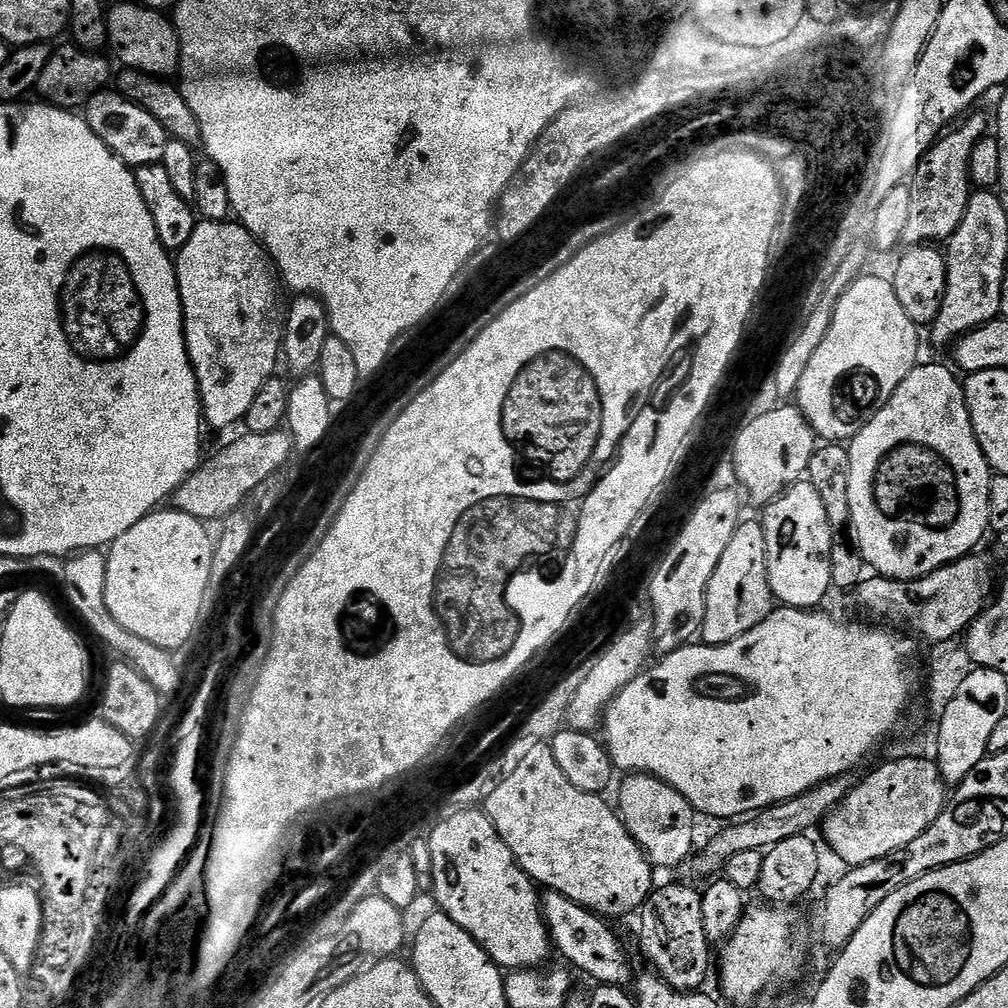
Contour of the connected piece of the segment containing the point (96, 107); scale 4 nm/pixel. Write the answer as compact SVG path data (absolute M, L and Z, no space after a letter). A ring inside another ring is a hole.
M105 90L90 97L86 105L86 119L90 130L94 130L94 134L98 134L102 142L106 142L106 146L119 160L123 160L133 169L147 164L158 164L162 154L166 154L166 142L170 137L167 130L160 125L160 120L146 114L142 106L130 102L119 91Z

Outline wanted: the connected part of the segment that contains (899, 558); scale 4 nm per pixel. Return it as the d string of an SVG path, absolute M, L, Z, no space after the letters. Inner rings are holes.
M923 364L912 369L910 375L900 383L898 390L894 390L894 394L886 402L886 406L882 406L882 410L878 410L876 417L859 434L853 436L848 444L850 514L852 515L850 532L851 535L856 535L854 543L865 565L875 575L884 576L887 580L917 580L923 576L929 576L934 570L953 564L955 560L961 560L963 556L969 555L975 549L972 547L983 538L984 531L987 533L990 528L988 522L990 518L990 486L994 473L989 468L988 459L985 458L982 446L974 434L974 426L970 418L968 403L964 397L964 385L961 377L951 367L948 369L944 364Z

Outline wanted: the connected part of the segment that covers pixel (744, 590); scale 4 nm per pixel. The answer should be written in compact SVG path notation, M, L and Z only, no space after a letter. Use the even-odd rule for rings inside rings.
M759 519L741 522L734 530L734 536L727 543L722 558L718 561L717 569L710 578L708 589L705 592L705 622L701 626L699 635L705 644L725 644L734 642L734 638L742 638L754 626L758 626L767 618L774 607L774 597L768 581L768 555L766 554L766 530Z

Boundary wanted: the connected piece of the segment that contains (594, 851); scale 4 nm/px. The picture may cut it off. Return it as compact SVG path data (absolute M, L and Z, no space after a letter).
M546 743L534 746L534 750L522 758L518 770L496 787L482 808L498 830L502 842L506 842L514 854L520 869L541 889L566 894L566 898L578 902L578 906L588 908L597 916L628 916L632 911L633 915L644 907L654 891L654 865L640 843L626 830L619 811L613 805L611 808L604 799L603 795L578 790L578 786L562 774L562 766L554 762L551 743Z

